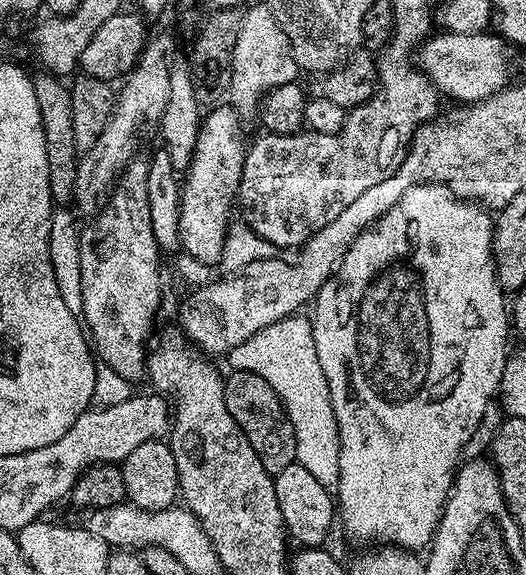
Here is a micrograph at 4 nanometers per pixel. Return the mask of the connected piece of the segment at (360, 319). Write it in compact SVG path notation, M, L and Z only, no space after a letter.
M442 183L415 185L383 217L378 217L368 225L359 238L347 248L331 278L322 285L313 298L315 317L310 318L313 327L313 343L317 343L317 359L325 379L329 383L333 415L339 424L339 487L337 509L341 514L343 529L355 541L382 543L387 547L402 547L408 551L430 546L439 517L443 514L443 504L451 493L455 475L464 456L463 448L471 441L471 436L479 429L487 404L499 391L499 380L509 360L507 353L507 329L509 333L509 301L495 274L495 260L491 254L491 240L495 234L493 217L484 206L465 201L455 196Z

